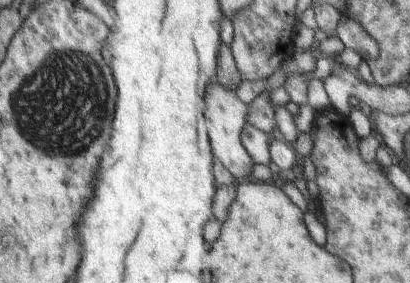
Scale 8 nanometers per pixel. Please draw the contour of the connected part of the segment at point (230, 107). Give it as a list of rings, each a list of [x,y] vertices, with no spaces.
[[[213,81],[213,87],[209,87],[205,95],[205,105],[209,107],[209,111],[205,111],[205,119],[209,119],[209,143],[213,143],[213,155],[217,155],[217,161],[235,180],[249,177],[253,161],[239,141],[239,133],[243,129],[243,123],[246,122],[247,104],[237,98],[235,91],[229,91],[229,87],[221,87]]]

